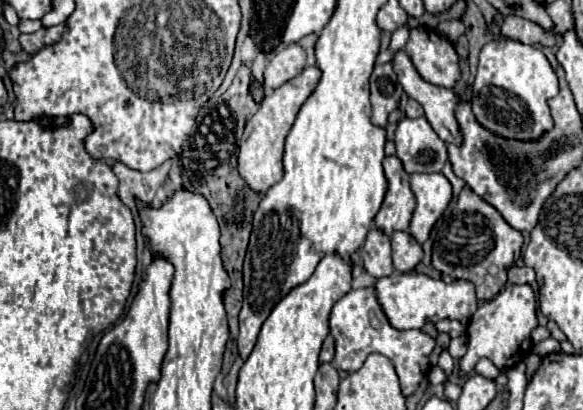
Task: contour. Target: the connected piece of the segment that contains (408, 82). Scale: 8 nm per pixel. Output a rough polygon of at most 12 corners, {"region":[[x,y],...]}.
{"region":[[405,50],[393,70],[443,142],[459,146],[457,96],[425,82]]}

